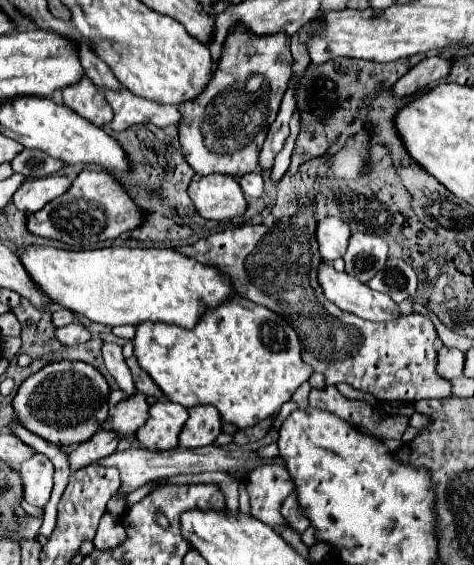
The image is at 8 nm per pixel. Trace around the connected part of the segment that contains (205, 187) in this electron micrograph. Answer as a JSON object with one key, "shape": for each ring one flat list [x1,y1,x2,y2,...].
{"shape":[[207,175,189,185,189,197,201,217,213,221,229,221,231,217,243,215,247,201,235,177,229,175]]}

